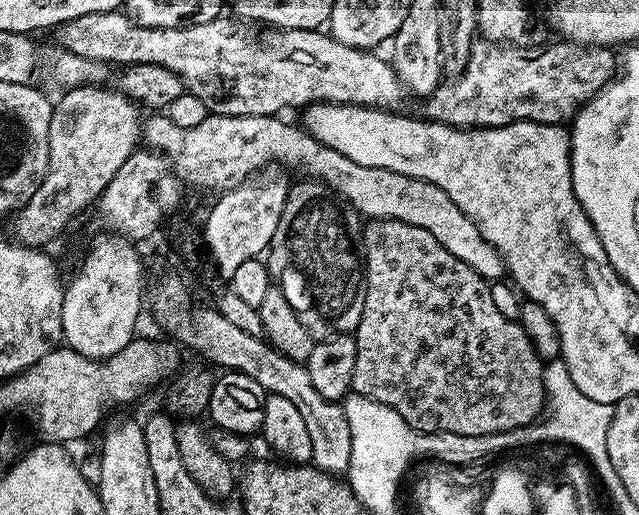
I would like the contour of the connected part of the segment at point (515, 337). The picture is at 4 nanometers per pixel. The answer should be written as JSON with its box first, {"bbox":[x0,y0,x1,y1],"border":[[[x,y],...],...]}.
{"bbox":[351,219,545,436],"border":[[[368,219],[361,228],[361,252],[365,257],[365,302],[361,322],[353,333],[357,346],[357,362],[353,362],[353,378],[351,392],[357,396],[368,396],[379,404],[387,404],[410,428],[419,432],[452,432],[466,436],[484,436],[508,432],[514,427],[523,427],[540,419],[545,408],[545,393],[543,390],[543,369],[545,361],[539,357],[537,350],[533,350],[533,342],[529,342],[529,334],[521,327],[518,320],[505,318],[497,306],[493,306],[491,284],[473,271],[460,258],[455,258],[445,247],[427,230],[421,226],[409,226],[409,222],[396,220]]]}

